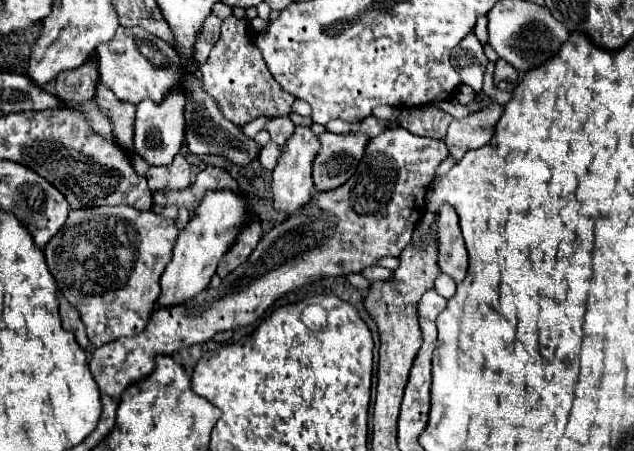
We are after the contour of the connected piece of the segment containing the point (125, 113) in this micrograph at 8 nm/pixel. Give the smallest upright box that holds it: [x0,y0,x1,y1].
[95,82,135,150]

